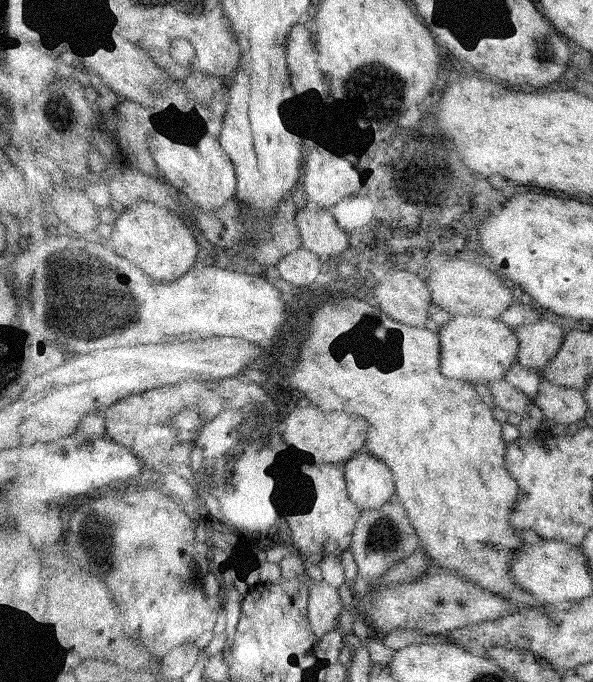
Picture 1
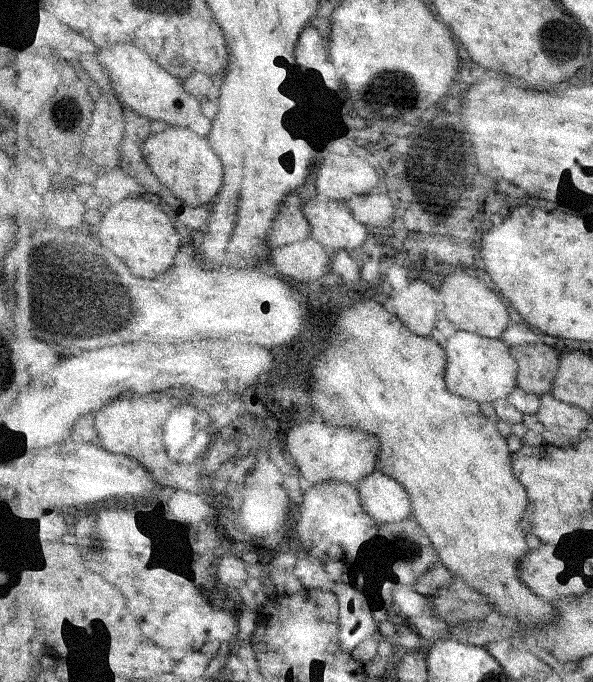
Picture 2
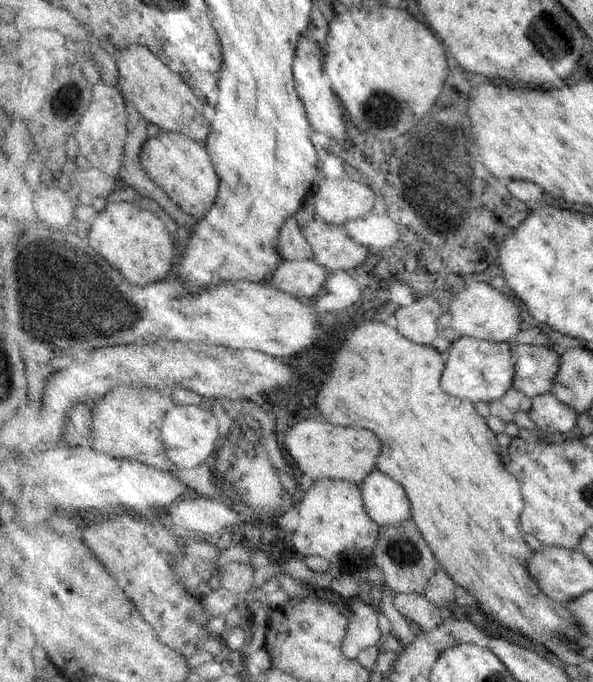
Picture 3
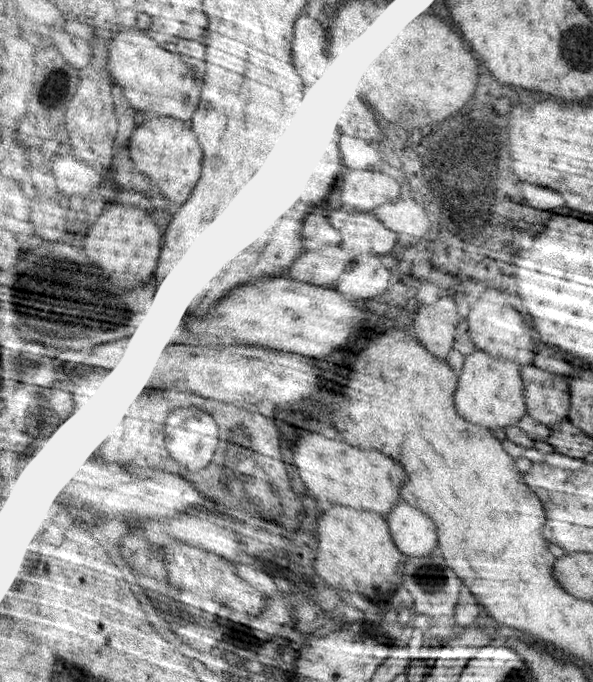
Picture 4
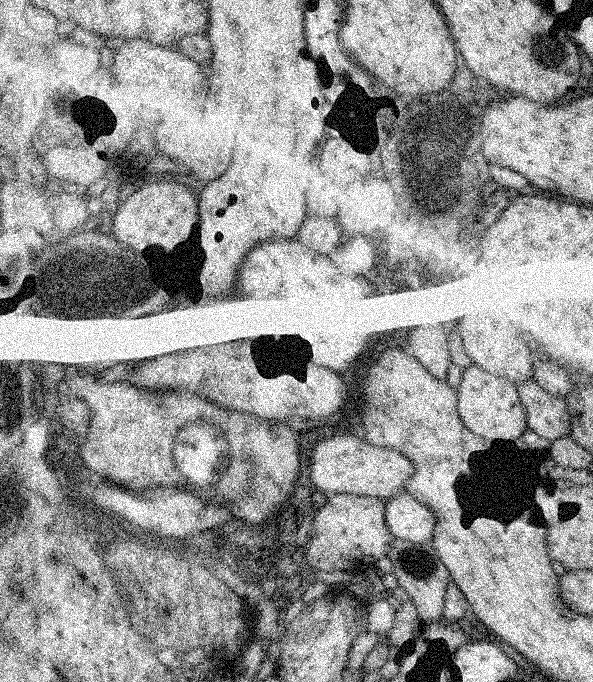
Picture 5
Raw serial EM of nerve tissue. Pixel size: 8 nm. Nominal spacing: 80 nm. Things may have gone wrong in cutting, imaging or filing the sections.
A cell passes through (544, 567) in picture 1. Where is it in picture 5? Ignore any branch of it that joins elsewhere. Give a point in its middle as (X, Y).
(588, 591)

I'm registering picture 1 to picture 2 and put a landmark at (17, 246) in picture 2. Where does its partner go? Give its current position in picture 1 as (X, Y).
(33, 258)

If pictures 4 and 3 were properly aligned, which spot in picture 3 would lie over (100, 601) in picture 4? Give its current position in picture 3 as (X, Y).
(84, 596)

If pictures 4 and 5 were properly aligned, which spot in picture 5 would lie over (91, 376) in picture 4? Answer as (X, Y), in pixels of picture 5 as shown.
(115, 399)

